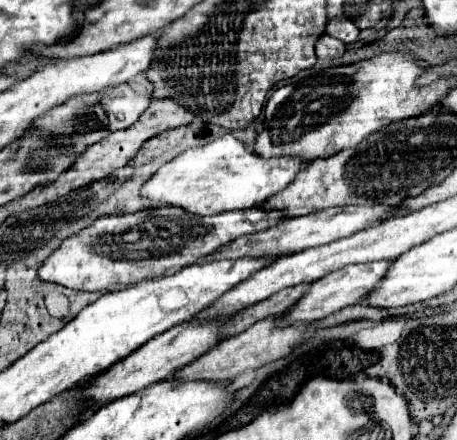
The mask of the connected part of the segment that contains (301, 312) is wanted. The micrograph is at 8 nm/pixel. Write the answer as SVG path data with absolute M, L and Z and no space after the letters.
M381 259L381 261L373 261L373 263L361 263L361 265L347 265L339 271L333 271L329 275L325 275L323 279L313 283L313 291L309 291L309 295L305 295L305 299L301 299L301 303L297 303L297 307L291 307L287 311L289 319L297 319L297 321L319 321L327 315L333 315L337 311L341 311L343 307L361 303L361 299L365 295L369 295L377 283L381 279L385 279L389 267L395 263L395 259Z

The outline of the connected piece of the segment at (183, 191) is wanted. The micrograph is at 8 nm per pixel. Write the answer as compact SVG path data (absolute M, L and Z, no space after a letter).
M231 133L211 141L209 145L203 147L193 147L187 149L185 153L177 155L173 161L163 165L141 189L141 195L151 199L151 201L161 201L165 205L177 205L185 207L187 211L197 211L201 215L213 215L217 211L231 211L231 209L241 209L241 207L257 207L257 203L265 203L269 197L275 193L283 191L295 177L297 173L307 165L303 157L261 157L255 151L247 149L237 137Z

